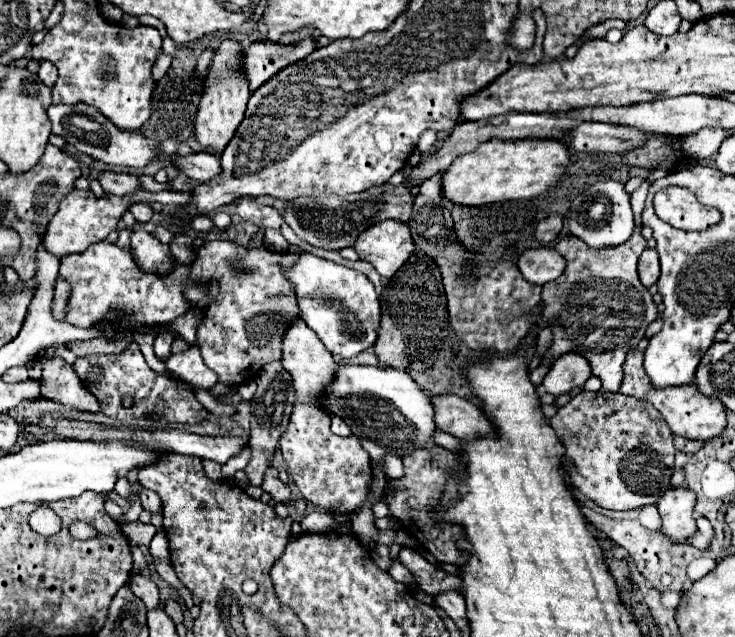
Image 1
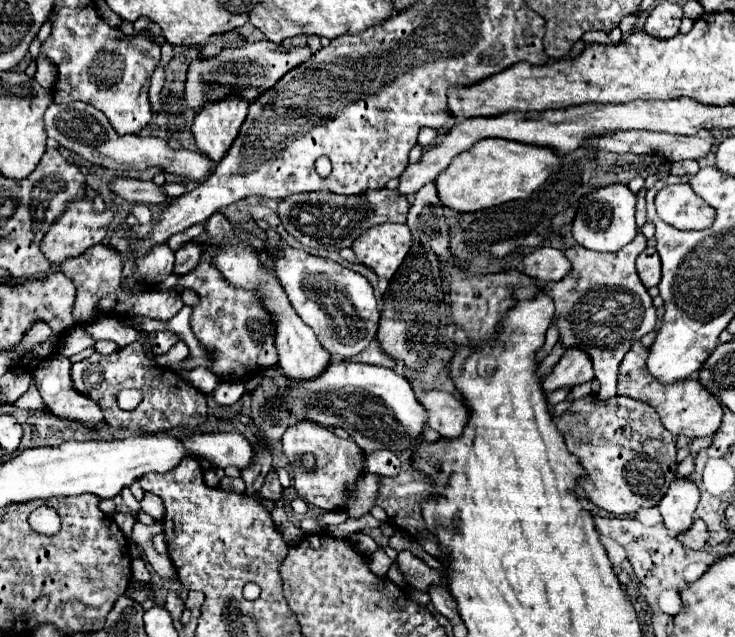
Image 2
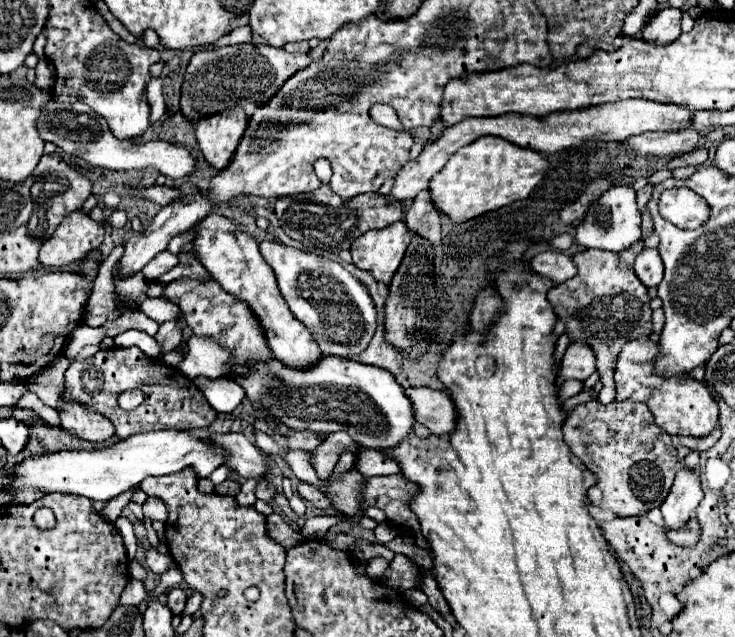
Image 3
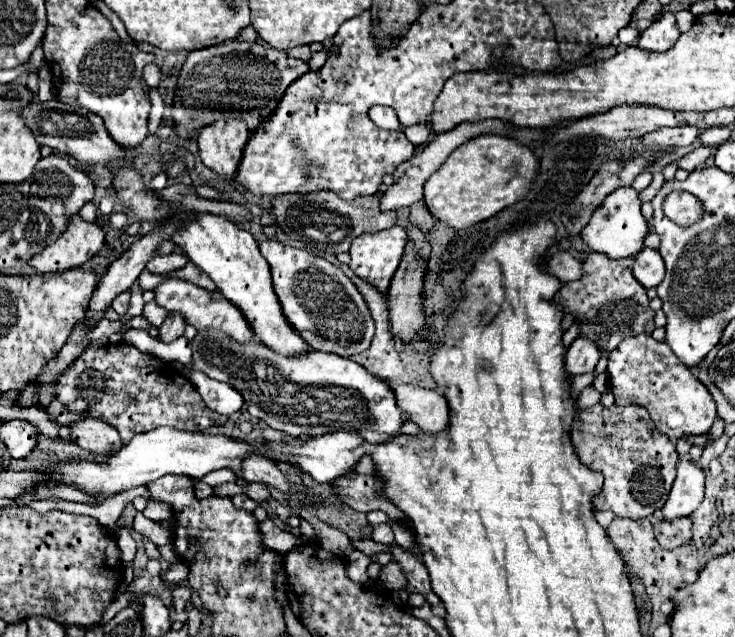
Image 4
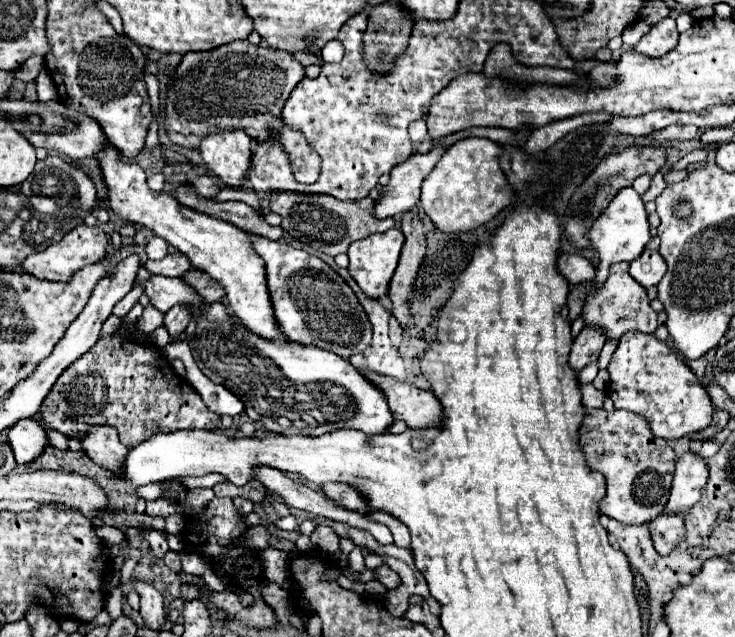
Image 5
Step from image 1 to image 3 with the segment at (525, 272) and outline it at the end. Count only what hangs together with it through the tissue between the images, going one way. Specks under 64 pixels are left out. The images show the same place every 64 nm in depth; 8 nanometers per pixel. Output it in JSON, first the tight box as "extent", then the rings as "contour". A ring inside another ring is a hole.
{"extent":[530,250,576,282],"contour":[[[548,250],[538,254],[532,262],[530,262],[532,270],[540,276],[546,276],[554,282],[566,282],[570,278],[576,276],[576,264],[572,262],[572,258],[560,250]]]}

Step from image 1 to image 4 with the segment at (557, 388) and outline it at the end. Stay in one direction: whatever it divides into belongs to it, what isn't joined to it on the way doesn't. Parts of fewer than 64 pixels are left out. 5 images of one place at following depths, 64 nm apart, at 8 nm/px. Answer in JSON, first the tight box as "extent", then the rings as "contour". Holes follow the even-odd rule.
{"extent":[566,336,600,376],"contour":[[[578,336],[566,354],[566,370],[570,376],[586,374],[596,368],[596,362],[600,360],[600,348],[594,340],[586,336]]]}

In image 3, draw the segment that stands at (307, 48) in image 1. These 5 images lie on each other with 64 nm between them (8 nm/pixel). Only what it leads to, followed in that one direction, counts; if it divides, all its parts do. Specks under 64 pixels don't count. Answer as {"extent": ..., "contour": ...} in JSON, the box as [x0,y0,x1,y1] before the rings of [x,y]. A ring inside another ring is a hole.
{"extent":[180,44,312,122],"contour":[[[268,44],[200,48],[190,58],[184,74],[180,90],[180,112],[186,120],[196,122],[196,118],[222,114],[226,108],[244,106],[244,114],[250,118],[256,106],[266,104],[290,76],[308,64],[312,64],[308,54],[288,54],[284,48],[272,48]]]}

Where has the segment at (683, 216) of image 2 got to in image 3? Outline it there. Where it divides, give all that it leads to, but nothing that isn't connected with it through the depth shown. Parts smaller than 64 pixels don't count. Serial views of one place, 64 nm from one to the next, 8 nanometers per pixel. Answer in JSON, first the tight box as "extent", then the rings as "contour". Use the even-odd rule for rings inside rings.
{"extent":[658,188,708,228],"contour":[[[688,188],[664,190],[658,208],[660,214],[678,228],[698,228],[708,220],[708,204]]]}

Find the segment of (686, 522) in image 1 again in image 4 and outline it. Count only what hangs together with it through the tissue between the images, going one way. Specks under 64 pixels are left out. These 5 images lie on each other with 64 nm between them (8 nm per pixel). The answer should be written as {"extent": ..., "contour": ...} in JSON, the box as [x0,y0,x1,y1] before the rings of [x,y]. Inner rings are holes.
{"extent":[662,458,704,520],"contour":[[[688,458],[678,460],[676,480],[662,508],[664,518],[674,520],[690,516],[700,506],[702,500],[704,500],[704,470]]]}

